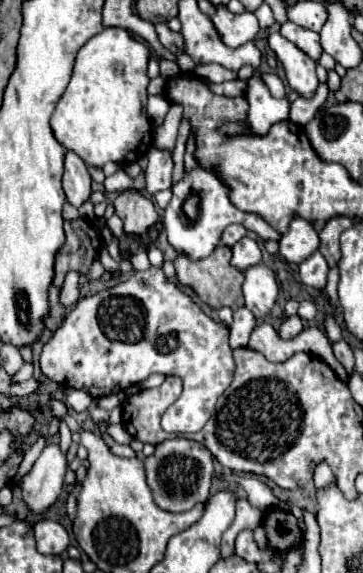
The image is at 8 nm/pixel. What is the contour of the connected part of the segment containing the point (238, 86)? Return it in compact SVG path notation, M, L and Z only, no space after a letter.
M237 79L237 81L223 83L223 85L213 85L213 91L225 93L225 95L244 95L247 91L247 82Z

